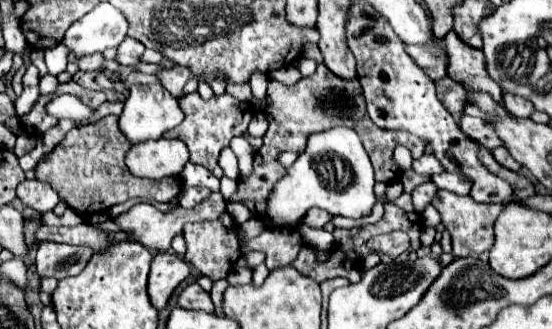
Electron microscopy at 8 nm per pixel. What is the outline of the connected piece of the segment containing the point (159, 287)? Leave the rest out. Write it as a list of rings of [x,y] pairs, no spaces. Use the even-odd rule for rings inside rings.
[[[157,253],[151,261],[151,271],[149,271],[149,299],[155,309],[163,309],[169,295],[175,291],[175,287],[187,279],[189,275],[189,265],[173,255],[173,253]]]

